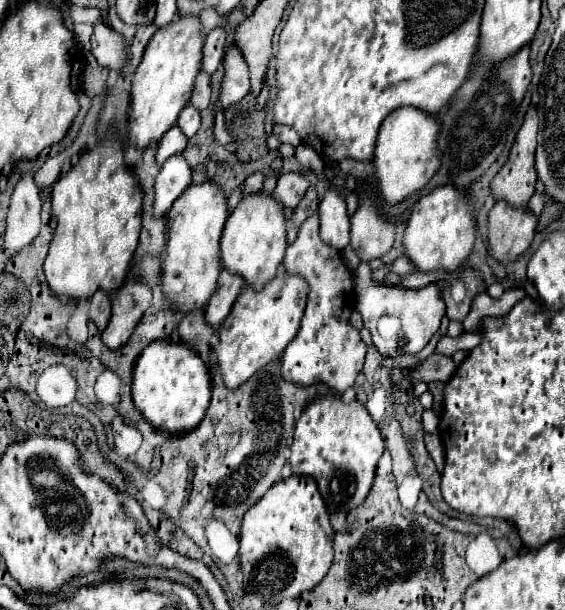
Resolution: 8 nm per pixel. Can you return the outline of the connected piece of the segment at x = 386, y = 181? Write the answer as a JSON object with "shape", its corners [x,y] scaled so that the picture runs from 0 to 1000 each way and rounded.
{"shape":[[[726,174],[697,180],[676,200],[662,246],[662,279],[669,292],[669,315],[683,334],[708,334],[758,302],[772,272],[779,272],[779,252],[772,252],[775,216],[779,207],[765,190],[754,190],[747,180]]]}

